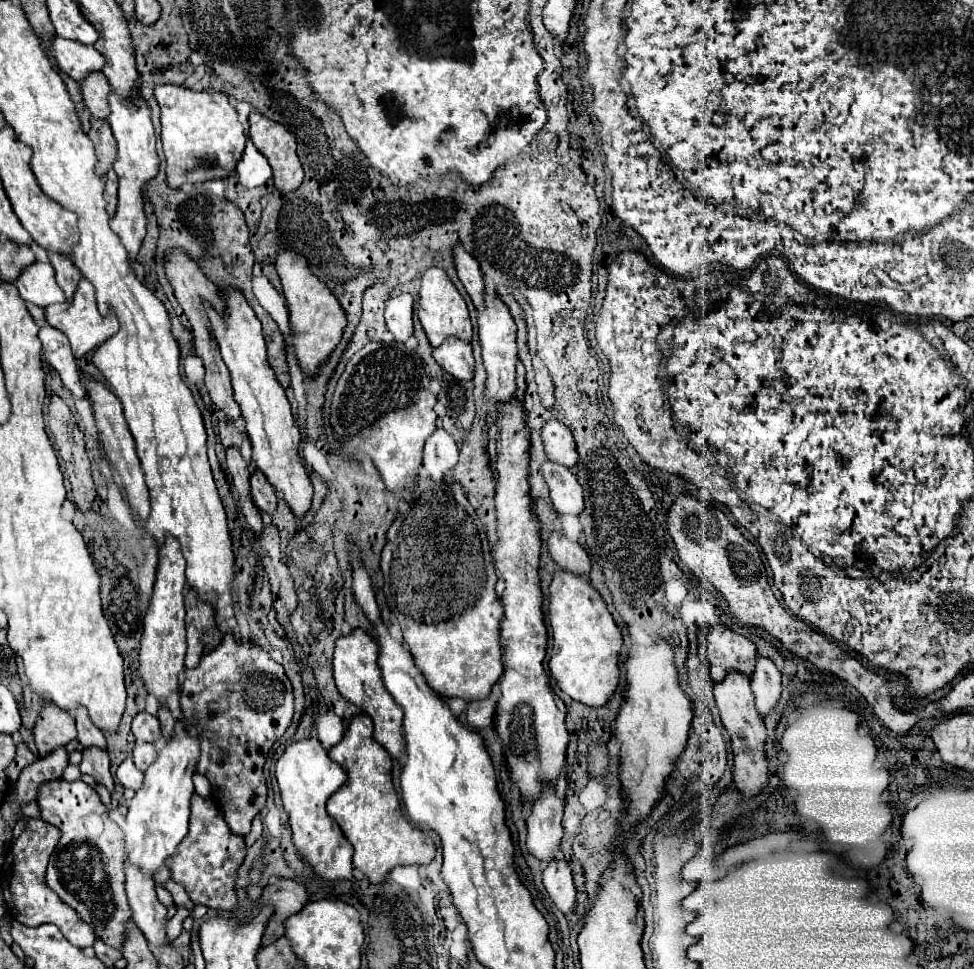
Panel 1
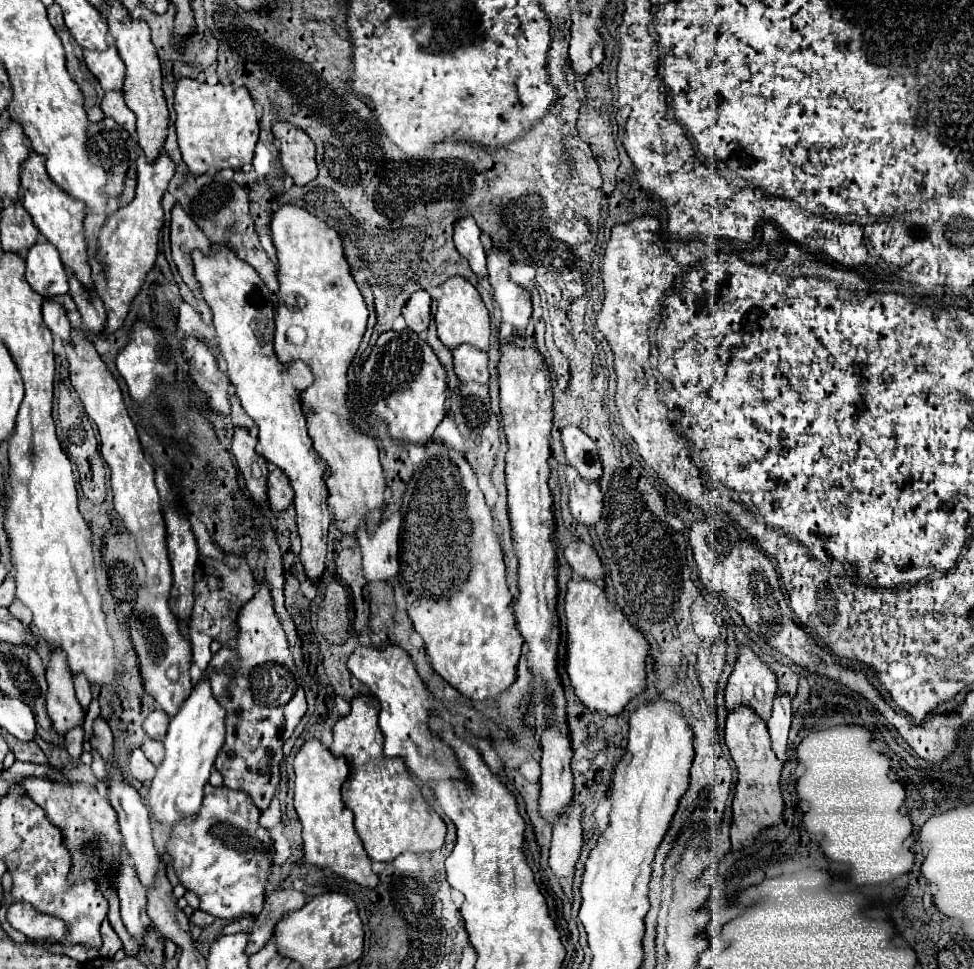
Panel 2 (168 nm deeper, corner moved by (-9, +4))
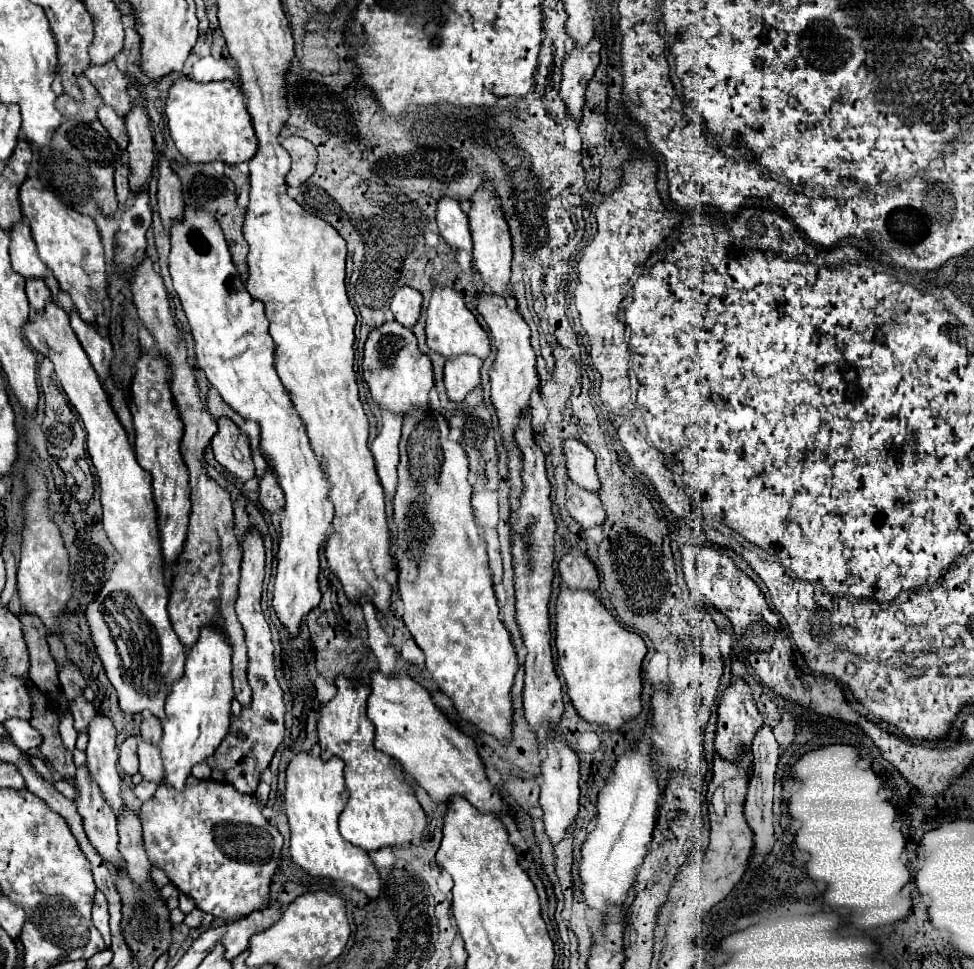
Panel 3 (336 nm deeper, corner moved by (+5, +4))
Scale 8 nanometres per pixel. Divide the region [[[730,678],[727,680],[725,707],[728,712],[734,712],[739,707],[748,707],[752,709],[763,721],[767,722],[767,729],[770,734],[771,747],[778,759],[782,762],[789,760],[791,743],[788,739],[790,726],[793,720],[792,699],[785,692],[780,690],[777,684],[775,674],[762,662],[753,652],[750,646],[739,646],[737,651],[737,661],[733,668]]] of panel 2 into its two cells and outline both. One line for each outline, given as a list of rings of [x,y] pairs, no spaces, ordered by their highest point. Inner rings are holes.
[[[739,646],[737,661],[730,678],[727,680],[725,707],[728,712],[734,712],[739,707],[752,709],[763,721],[768,722],[772,714],[773,701],[777,697],[779,687],[775,674],[753,652],[750,646]]]
[[[778,691],[774,698],[772,714],[767,722],[767,729],[770,734],[771,747],[778,759],[782,762],[789,760],[791,743],[788,739],[790,726],[793,720],[792,699],[785,691]]]

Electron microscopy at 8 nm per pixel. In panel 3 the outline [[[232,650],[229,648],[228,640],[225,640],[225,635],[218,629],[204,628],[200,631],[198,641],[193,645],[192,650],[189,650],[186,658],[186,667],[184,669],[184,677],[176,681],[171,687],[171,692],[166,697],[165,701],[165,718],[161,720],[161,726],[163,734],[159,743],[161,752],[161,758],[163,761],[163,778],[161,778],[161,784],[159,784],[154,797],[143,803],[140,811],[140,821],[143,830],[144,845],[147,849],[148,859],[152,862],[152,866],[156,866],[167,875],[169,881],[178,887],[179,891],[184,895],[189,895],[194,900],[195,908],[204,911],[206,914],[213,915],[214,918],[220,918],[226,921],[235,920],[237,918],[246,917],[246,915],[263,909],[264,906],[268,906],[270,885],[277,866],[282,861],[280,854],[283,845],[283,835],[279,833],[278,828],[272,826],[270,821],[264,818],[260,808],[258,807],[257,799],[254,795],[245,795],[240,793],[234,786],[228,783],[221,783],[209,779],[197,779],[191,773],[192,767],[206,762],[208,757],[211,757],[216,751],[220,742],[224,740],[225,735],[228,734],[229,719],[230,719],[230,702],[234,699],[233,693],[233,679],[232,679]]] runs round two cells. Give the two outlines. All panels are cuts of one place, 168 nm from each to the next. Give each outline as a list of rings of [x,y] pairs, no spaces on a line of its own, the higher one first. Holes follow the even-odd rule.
[[[204,628],[200,631],[198,641],[187,654],[184,677],[173,684],[171,692],[166,697],[165,718],[161,720],[163,734],[159,743],[163,761],[161,784],[175,792],[184,792],[192,767],[203,761],[206,762],[206,759],[217,751],[220,742],[228,734],[230,702],[234,699],[231,657],[232,650],[229,648],[228,640],[225,640],[225,635],[218,629]]]
[[[192,774],[187,779],[184,792],[175,792],[171,788],[167,788],[164,784],[159,784],[156,793],[150,800],[143,803],[140,811],[140,821],[143,830],[144,845],[147,849],[148,859],[152,862],[152,866],[156,866],[167,875],[169,881],[178,887],[179,891],[184,895],[189,895],[194,900],[195,908],[204,911],[206,914],[213,915],[214,918],[220,918],[226,921],[235,920],[237,918],[246,917],[246,915],[263,909],[268,906],[270,885],[277,866],[282,861],[280,854],[283,845],[283,835],[279,833],[278,828],[272,826],[270,821],[264,818],[260,808],[258,807],[257,799],[254,795],[245,795],[240,793],[234,786],[228,783],[221,783],[209,779],[197,779]]]

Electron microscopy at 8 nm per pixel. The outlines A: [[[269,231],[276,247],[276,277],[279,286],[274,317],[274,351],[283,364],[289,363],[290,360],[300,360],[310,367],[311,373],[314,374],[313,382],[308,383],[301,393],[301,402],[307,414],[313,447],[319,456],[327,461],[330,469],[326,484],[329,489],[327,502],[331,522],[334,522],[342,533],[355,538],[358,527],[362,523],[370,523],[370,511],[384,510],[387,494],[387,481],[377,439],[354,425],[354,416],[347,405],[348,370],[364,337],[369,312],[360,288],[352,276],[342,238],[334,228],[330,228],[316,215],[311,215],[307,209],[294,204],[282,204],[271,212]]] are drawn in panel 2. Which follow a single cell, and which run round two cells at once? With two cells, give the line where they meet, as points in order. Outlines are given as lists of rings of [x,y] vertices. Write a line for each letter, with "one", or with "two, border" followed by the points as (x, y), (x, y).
A: one

